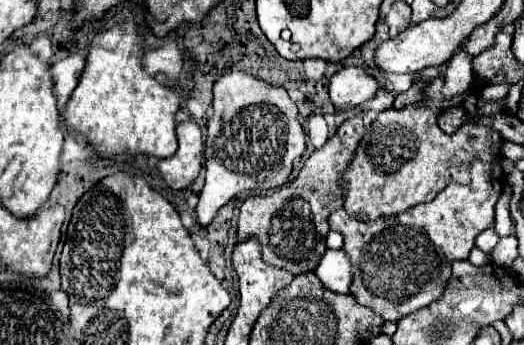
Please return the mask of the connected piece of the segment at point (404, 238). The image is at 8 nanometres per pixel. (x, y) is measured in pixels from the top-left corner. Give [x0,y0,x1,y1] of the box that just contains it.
[329,159,505,321]

